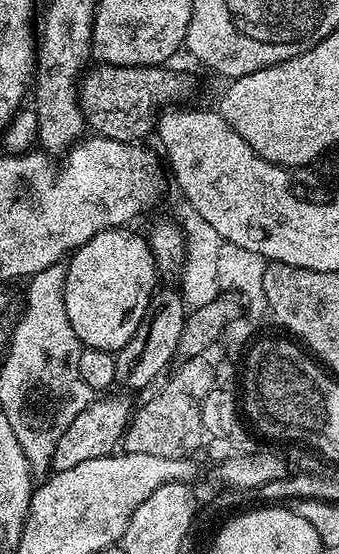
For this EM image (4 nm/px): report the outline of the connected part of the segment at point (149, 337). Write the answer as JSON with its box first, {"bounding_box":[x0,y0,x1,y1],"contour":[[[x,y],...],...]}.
{"bounding_box":[114,288,188,389],"contour":[[[170,288],[164,289],[163,292],[162,289],[155,291],[136,334],[132,334],[130,341],[114,357],[116,384],[119,389],[146,388],[169,366],[170,359],[175,359],[177,344],[180,342],[187,317],[188,307],[182,299],[181,291],[174,289],[173,292]]]}

